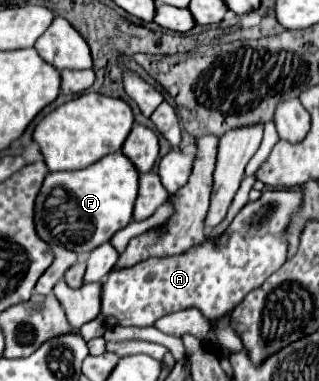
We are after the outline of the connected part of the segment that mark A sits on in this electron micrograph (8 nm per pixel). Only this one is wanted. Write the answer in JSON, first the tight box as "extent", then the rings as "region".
{"extent":[102,189,302,327],"region":[[[266,189],[262,191],[262,199],[250,201],[246,207],[240,209],[240,213],[234,217],[228,231],[218,241],[206,241],[200,247],[194,247],[192,251],[168,259],[148,259],[144,263],[138,263],[128,269],[110,271],[108,279],[102,287],[102,315],[118,319],[120,325],[136,325],[136,327],[148,327],[154,325],[160,317],[170,315],[174,311],[182,311],[188,307],[198,307],[202,315],[210,321],[220,319],[222,315],[230,313],[252,289],[260,287],[274,271],[278,271],[286,261],[286,227],[290,223],[292,211],[296,211],[302,203],[302,191],[300,189]]]}

